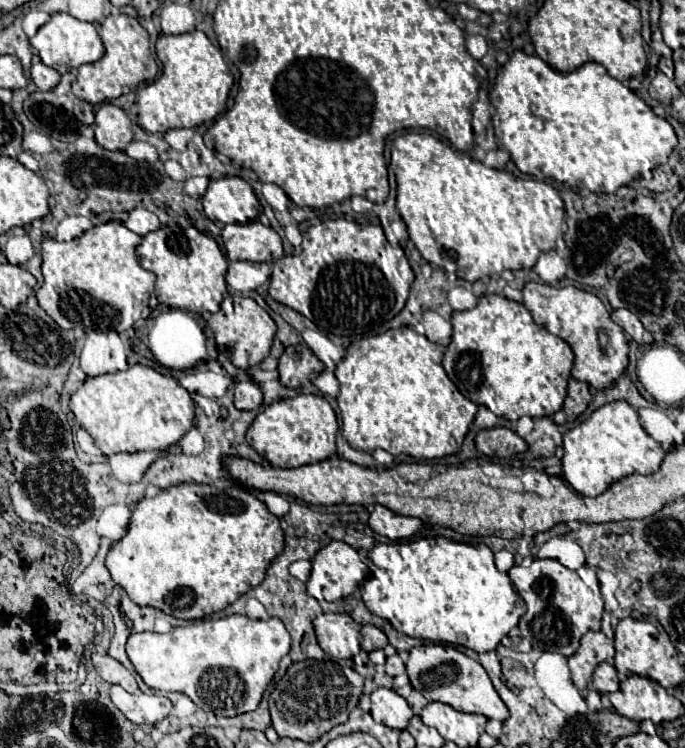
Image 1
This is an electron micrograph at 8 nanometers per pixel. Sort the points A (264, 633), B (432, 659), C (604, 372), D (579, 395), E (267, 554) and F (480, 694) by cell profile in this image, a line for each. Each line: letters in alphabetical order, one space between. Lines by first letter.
A
B F
C
D
E

